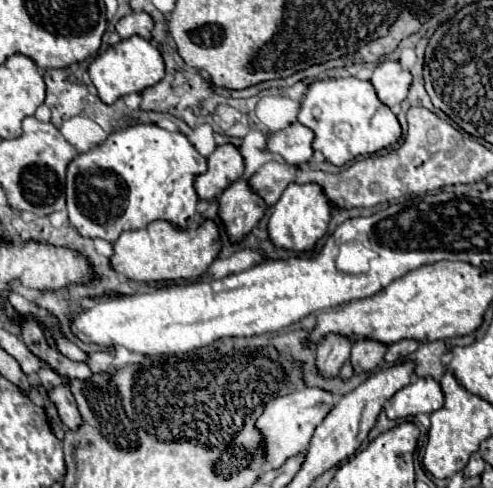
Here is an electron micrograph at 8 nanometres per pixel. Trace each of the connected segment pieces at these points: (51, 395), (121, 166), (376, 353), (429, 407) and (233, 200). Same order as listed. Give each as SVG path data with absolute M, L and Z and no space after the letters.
M68 382L55 387L53 391L48 391L47 398L55 403L61 421L63 421L71 431L77 431L77 429L83 425L81 413L79 413L77 403L75 403L75 399L73 395L71 395Z
M153 123L115 131L107 141L81 153L67 167L67 211L69 221L83 237L101 237L115 243L121 231L141 229L163 219L187 229L199 201L195 177L207 171L207 161L183 133L169 133Z
M355 341L351 349L351 365L355 373L373 371L385 355L385 345L375 345L375 341Z
M419 377L393 395L391 407L387 407L385 413L389 419L401 419L419 413L433 413L441 407L443 407L441 385L431 377Z
M245 179L229 185L219 197L219 217L225 225L231 243L243 241L263 217L265 205L257 193L251 191Z

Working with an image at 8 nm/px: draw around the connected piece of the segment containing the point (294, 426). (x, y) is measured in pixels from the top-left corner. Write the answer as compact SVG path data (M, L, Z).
M307 387L307 389L267 401L261 417L255 421L255 429L263 435L265 461L271 463L273 469L277 469L289 457L305 453L315 427L329 415L329 411L331 411L331 393L317 387Z

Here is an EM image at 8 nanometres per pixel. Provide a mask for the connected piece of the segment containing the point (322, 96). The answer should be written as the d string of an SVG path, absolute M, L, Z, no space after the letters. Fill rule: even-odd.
M355 77L323 79L309 85L299 111L299 123L315 133L313 149L321 151L333 165L345 165L359 155L373 155L401 139L401 125L393 111L377 99L369 81Z

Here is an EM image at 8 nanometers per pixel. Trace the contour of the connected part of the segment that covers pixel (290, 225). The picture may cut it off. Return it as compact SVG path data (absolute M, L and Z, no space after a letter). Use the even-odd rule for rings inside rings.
M291 183L283 191L283 195L275 203L275 207L271 209L267 233L269 233L271 243L279 249L297 251L297 253L311 251L315 247L315 243L327 233L329 219L331 219L331 205L329 205L327 197L323 197L323 191L319 189L319 185L311 185L311 183L295 185L295 183Z

